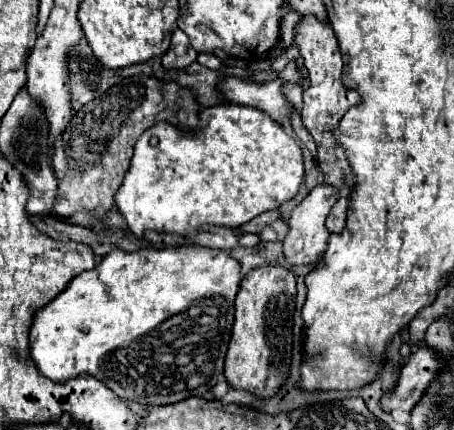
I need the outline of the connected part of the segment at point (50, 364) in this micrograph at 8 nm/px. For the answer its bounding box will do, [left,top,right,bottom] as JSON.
[28,247,242,405]

